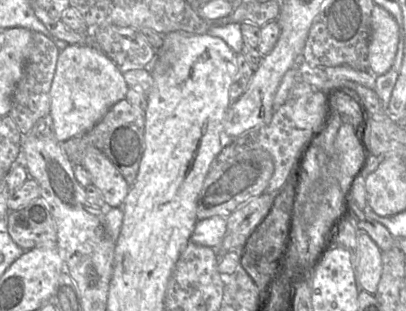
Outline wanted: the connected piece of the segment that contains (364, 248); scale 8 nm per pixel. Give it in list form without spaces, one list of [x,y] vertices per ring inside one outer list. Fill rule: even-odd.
[[[358,230],[358,261],[356,280],[361,288],[375,294],[382,275],[383,252],[365,232]]]

